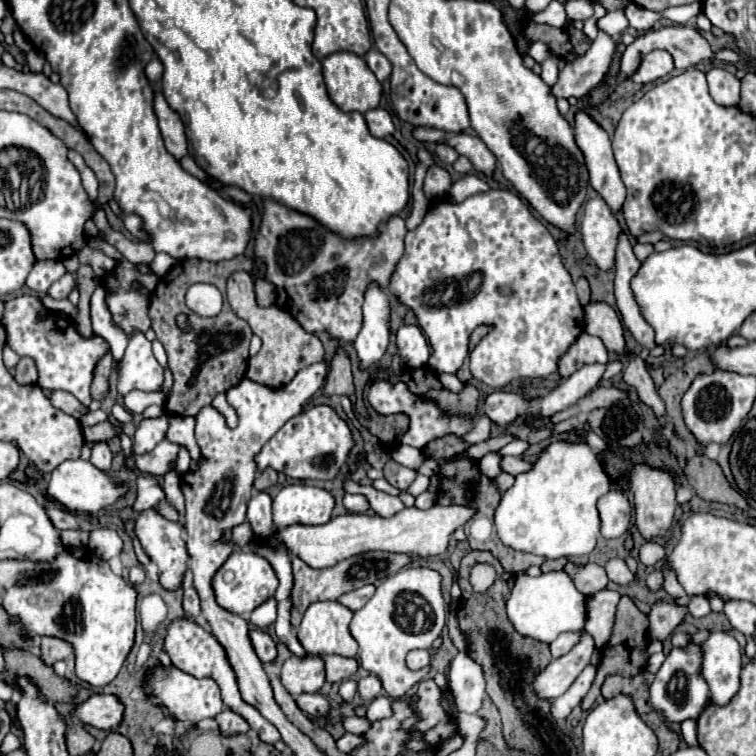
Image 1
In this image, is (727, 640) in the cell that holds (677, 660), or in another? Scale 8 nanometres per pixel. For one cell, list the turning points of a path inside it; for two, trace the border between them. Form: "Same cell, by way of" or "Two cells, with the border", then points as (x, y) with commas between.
Two cells, with the border (708, 635), (708, 638), (701, 642), (700, 651), (702, 656), (701, 674), (710, 690), (710, 703)

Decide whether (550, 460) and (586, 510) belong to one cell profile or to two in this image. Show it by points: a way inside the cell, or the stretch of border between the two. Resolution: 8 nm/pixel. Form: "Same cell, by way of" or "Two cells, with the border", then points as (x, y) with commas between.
Same cell, by way of (586, 507)

